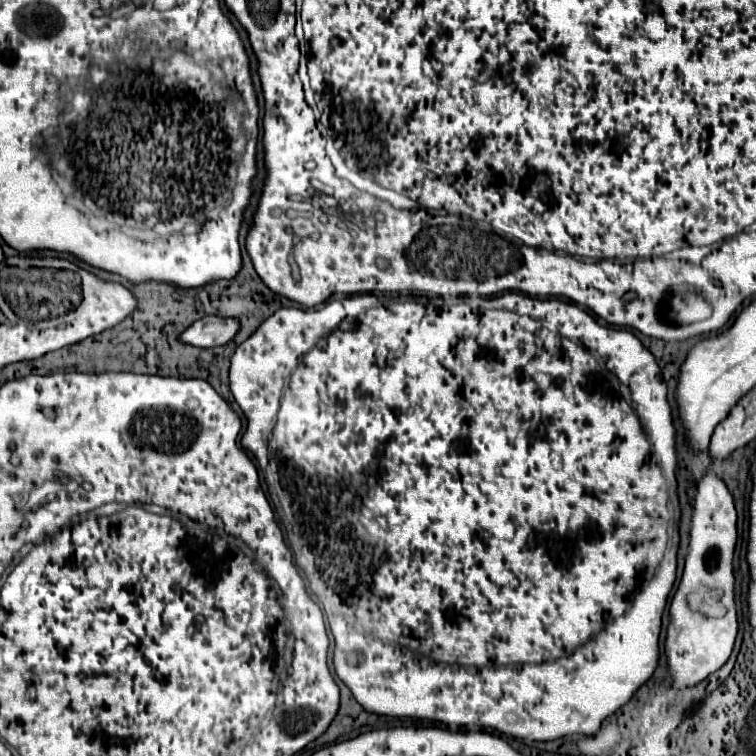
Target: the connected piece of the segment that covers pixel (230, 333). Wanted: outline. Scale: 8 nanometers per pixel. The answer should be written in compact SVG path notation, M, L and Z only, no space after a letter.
M209 315L201 317L195 321L183 335L181 341L191 343L195 347L219 347L227 345L237 333L239 333L239 319L235 317L219 317L219 315Z

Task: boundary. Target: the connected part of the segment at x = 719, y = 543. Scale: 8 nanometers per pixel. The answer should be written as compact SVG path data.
M713 473L705 475L695 495L691 541L681 583L671 601L665 651L673 687L691 687L717 671L731 655L739 623L735 603L733 553L737 545L737 513L725 483Z

